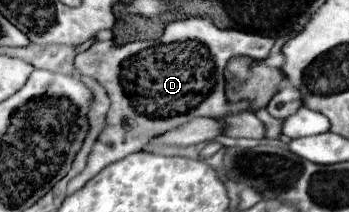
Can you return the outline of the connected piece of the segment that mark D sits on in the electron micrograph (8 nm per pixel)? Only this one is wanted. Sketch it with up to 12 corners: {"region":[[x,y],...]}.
{"region":[[208,19],[156,41],[98,41],[76,71],[112,105],[82,189],[152,135],[248,109],[226,101],[238,55],[266,59],[258,33]]}

